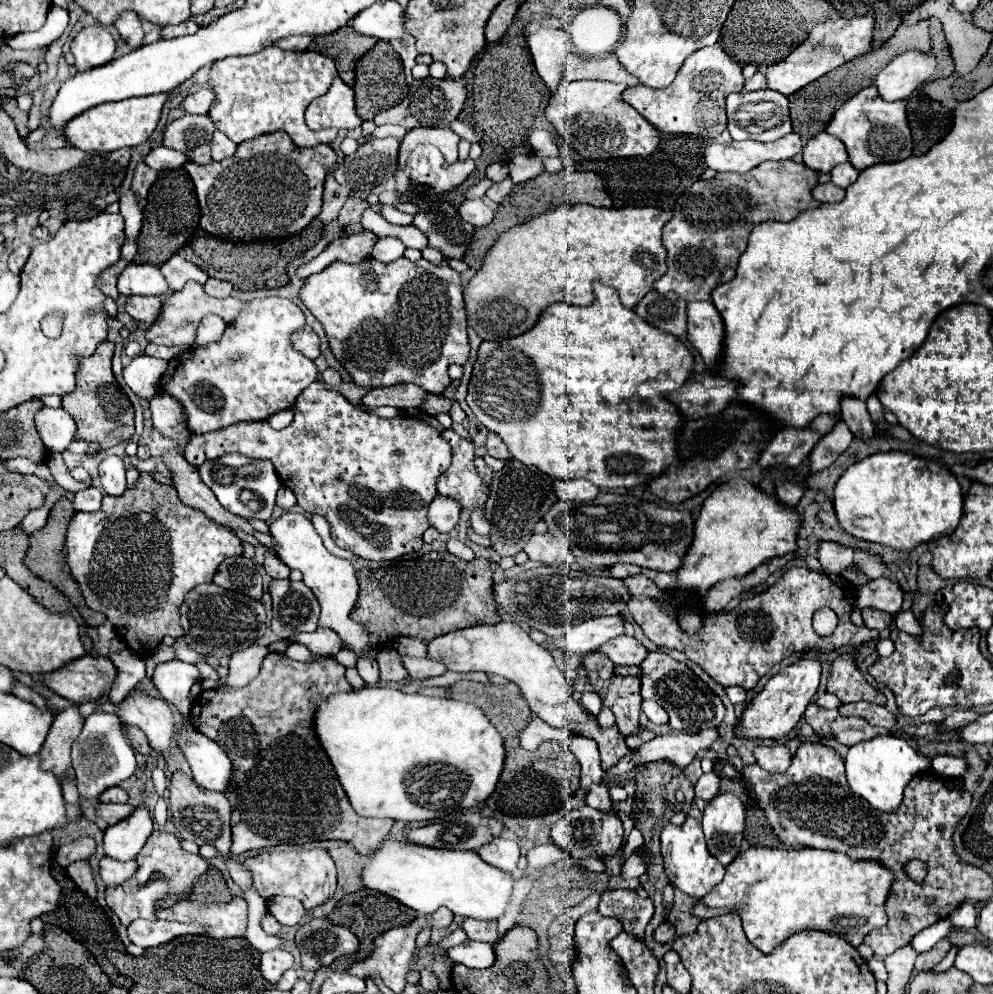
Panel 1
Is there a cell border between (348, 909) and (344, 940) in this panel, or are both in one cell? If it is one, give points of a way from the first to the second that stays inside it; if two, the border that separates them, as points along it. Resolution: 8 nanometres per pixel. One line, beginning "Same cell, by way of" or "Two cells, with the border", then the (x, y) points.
Two cells, with the border (327, 918), (332, 923), (347, 927), (352, 933), (354, 933), (354, 935), (356, 935), (359, 941), (359, 949), (355, 953), (336, 959), (330, 966)

